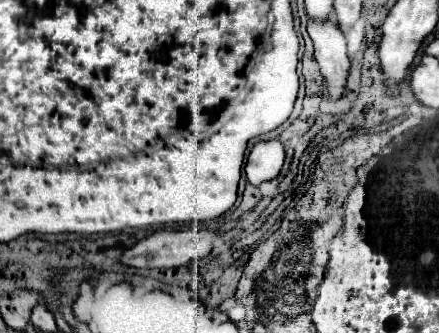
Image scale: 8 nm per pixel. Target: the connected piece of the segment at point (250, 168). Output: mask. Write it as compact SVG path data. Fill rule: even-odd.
M279 139L255 143L245 163L247 181L251 185L259 185L263 181L275 179L283 167L283 159L285 159L285 149L279 143Z

